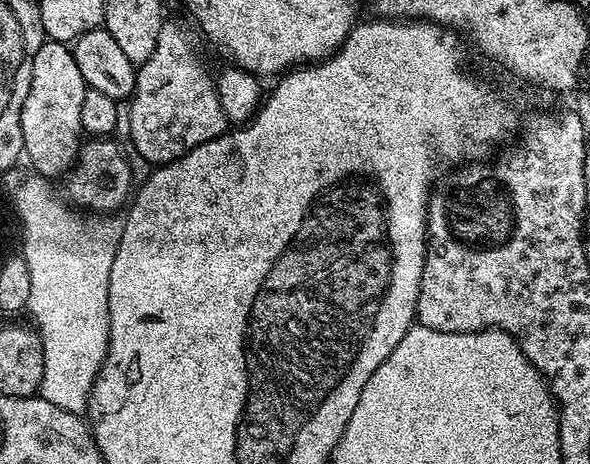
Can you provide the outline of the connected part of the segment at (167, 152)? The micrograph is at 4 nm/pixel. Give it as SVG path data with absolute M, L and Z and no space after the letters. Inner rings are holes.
M167 21L159 29L155 53L137 67L137 84L129 106L129 139L149 165L170 163L191 149L224 135L227 120L219 105L214 76L201 64L179 24Z

